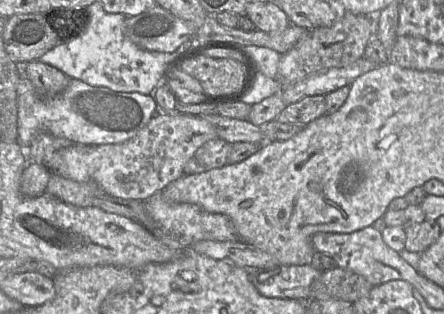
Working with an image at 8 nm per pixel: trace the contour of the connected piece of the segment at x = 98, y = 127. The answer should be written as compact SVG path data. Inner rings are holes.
M26 76L17 86L18 139L27 150L39 133L49 133L75 144L102 145L123 143L140 130L158 113L152 95L138 92L115 92L106 87L90 86L81 80L70 79L66 89L51 97L42 97Z

